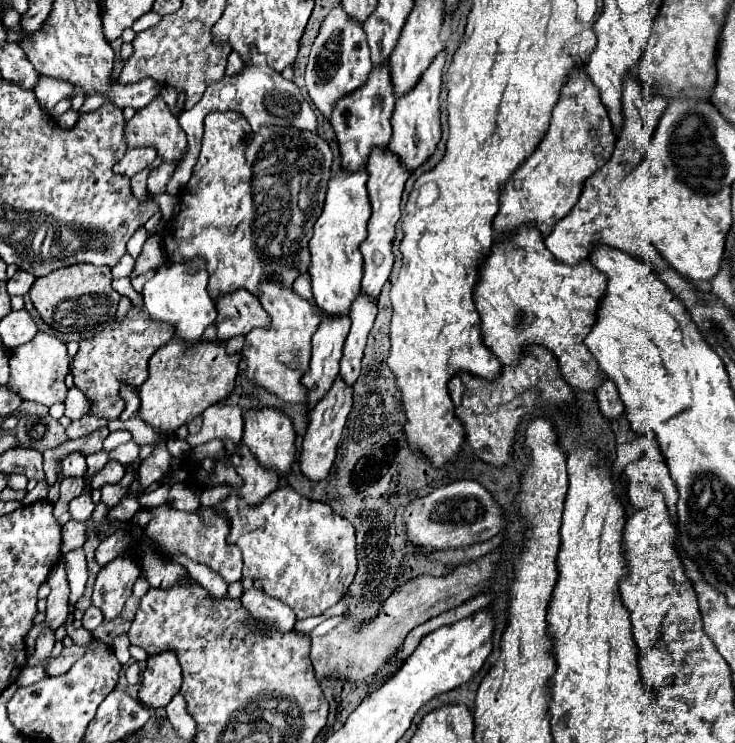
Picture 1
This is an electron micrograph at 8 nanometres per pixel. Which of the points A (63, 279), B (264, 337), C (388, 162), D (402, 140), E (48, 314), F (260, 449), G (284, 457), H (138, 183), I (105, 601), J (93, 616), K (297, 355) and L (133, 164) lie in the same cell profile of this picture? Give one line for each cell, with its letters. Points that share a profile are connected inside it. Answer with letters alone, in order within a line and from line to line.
A E
B K
C
D
F G
H
I
J
L

